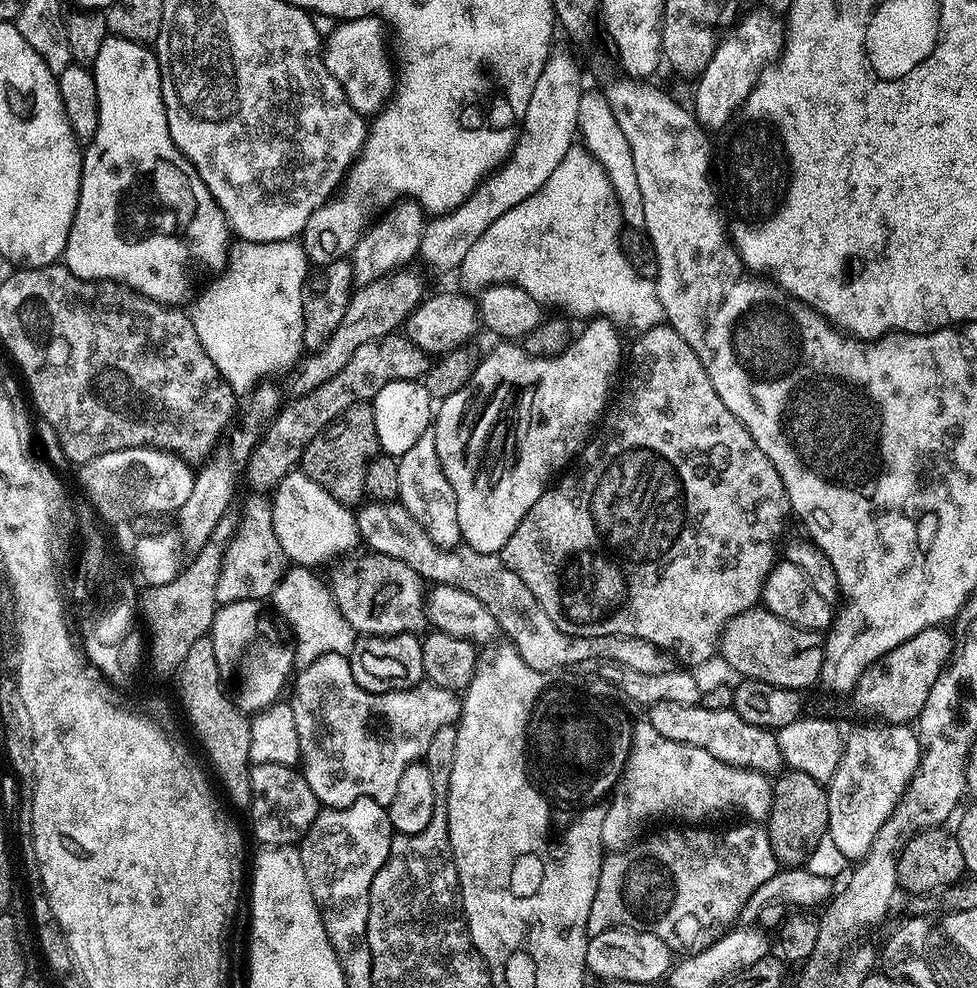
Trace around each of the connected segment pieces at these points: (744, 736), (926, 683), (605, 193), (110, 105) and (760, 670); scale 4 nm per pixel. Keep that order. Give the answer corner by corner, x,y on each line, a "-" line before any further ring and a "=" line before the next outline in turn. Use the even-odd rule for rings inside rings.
658,702
647,705
646,712
648,724
654,726
658,734
674,742
698,746
706,750
706,754
714,754
714,758
727,764
737,764
740,768
755,768
765,774
775,773
781,767
780,749
776,746
775,735
769,729
746,722
731,708
706,710
700,704
678,706
678,702
=
947,627
927,628
914,638
902,642
868,667
857,682
854,698
864,708
877,712
877,717
891,724
907,724
919,721
922,706
930,698
934,682
948,666
954,655
954,636
=
573,146
556,163
556,175
552,185
544,188
540,196
527,204
519,202
512,210
496,221
478,238
462,259
458,269
460,280
468,288
483,290
493,284
515,284
526,290
542,306
558,304
562,308
583,318
603,318
617,326
643,329
644,320
639,312
644,308
643,287
633,275
632,268
621,259
617,249
617,235
620,230
619,212
614,198
616,188
604,167
584,146
=
109,34
102,42
102,50
98,50
98,58
90,66
90,71
97,84
98,126
87,145
89,148
85,147
82,152
80,197
62,263
83,280
114,280
165,306
179,305
176,296
180,296
180,284
176,284
176,288
168,288
168,284
148,284
152,268
164,260
164,244
156,248
156,240
152,240
152,236
148,236
148,240
144,240
144,236
136,240
136,228
140,228
140,232
144,232
144,228
152,232
156,224
164,228
164,220
168,220
168,224
172,224
172,232
184,232
184,244
180,244
180,240
176,240
176,244
168,244
168,260
176,260
176,256
188,256
192,240
196,240
196,244
208,244
208,224
220,224
221,218
225,217
224,212
211,196
205,180
196,172
196,167
170,138
155,51
=
763,606
747,608
742,614
738,614
729,622
724,630
718,649
719,655
724,655
724,660
737,672
737,677
750,680
770,682
774,686
783,688
795,688
805,690
811,684
815,685
820,678
820,671
824,665
825,637
819,632
812,632
808,628
799,628
782,618
778,618
773,612

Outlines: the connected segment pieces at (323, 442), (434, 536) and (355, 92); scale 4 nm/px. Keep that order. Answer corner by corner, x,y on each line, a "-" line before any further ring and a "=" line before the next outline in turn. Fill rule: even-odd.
355,404
308,443
299,467
341,504
356,506
365,499
366,470
373,456
379,452
380,443
376,437
372,405
=
429,430
406,450
406,454
398,457
398,500
406,510
410,510
413,518
420,523
422,530
430,534
430,538
440,548
455,548
461,543
458,526
458,506
454,498
454,490
442,470
442,462
438,458
436,433
=
363,16
335,25
322,48
324,64
330,74
341,83
350,106
365,118
375,117
394,95
394,68
388,57
388,44
384,41
386,25
378,16

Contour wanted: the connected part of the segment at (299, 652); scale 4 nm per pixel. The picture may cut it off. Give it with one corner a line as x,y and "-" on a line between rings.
308,566
289,567
270,597
271,603
276,603
277,610
284,615
285,622
296,635
294,651
297,669
310,666
326,654
348,656
358,639
358,633
350,626
350,622
346,622
342,610
338,610
331,588
312,572
315,571

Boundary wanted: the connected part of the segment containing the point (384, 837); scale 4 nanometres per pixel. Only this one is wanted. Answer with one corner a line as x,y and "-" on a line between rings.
359,800
345,808
324,808
316,815
314,822
310,826
310,830
304,835
303,840
298,845
300,853
300,861
302,862
302,870
306,870
306,882
310,882
310,890
316,896
316,902
320,905
321,912
324,913
324,924
329,930
336,930
336,928
348,928
344,930
357,930
364,925
364,920
370,914
370,902
368,895
370,888
374,882
374,876
382,870
382,866
386,862
386,858
390,854
390,846
392,845
392,837
394,833
392,830
392,823
388,817
387,807
383,804
376,804
372,800

